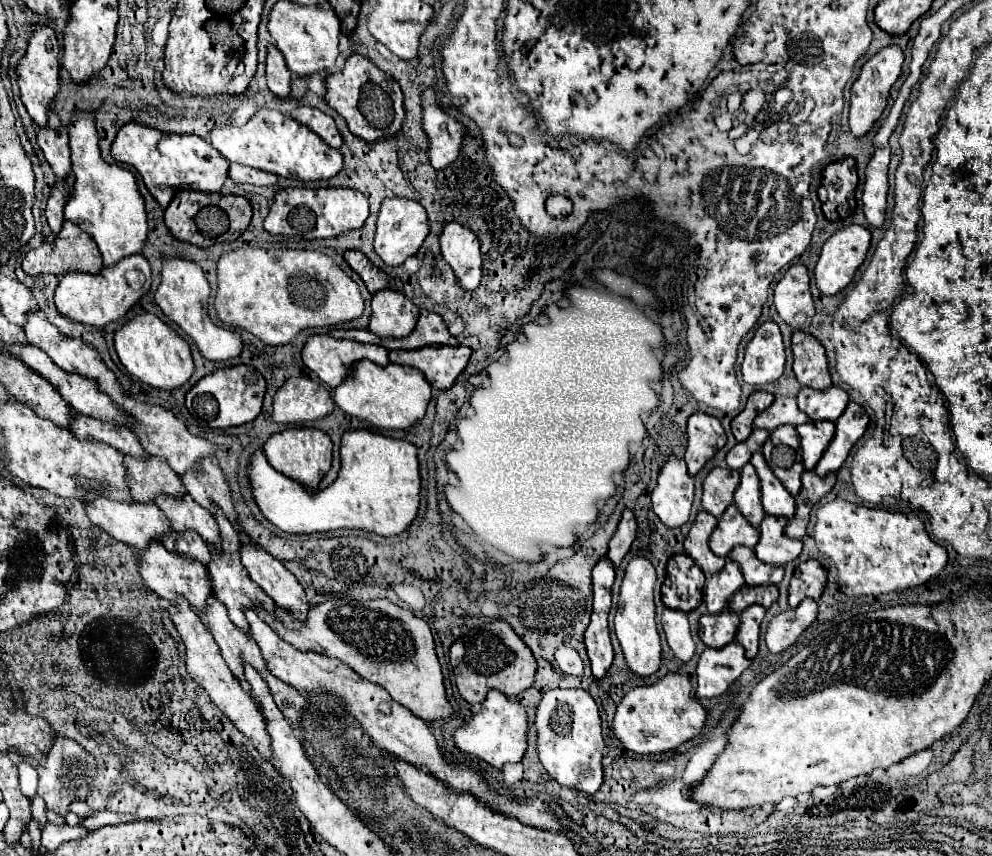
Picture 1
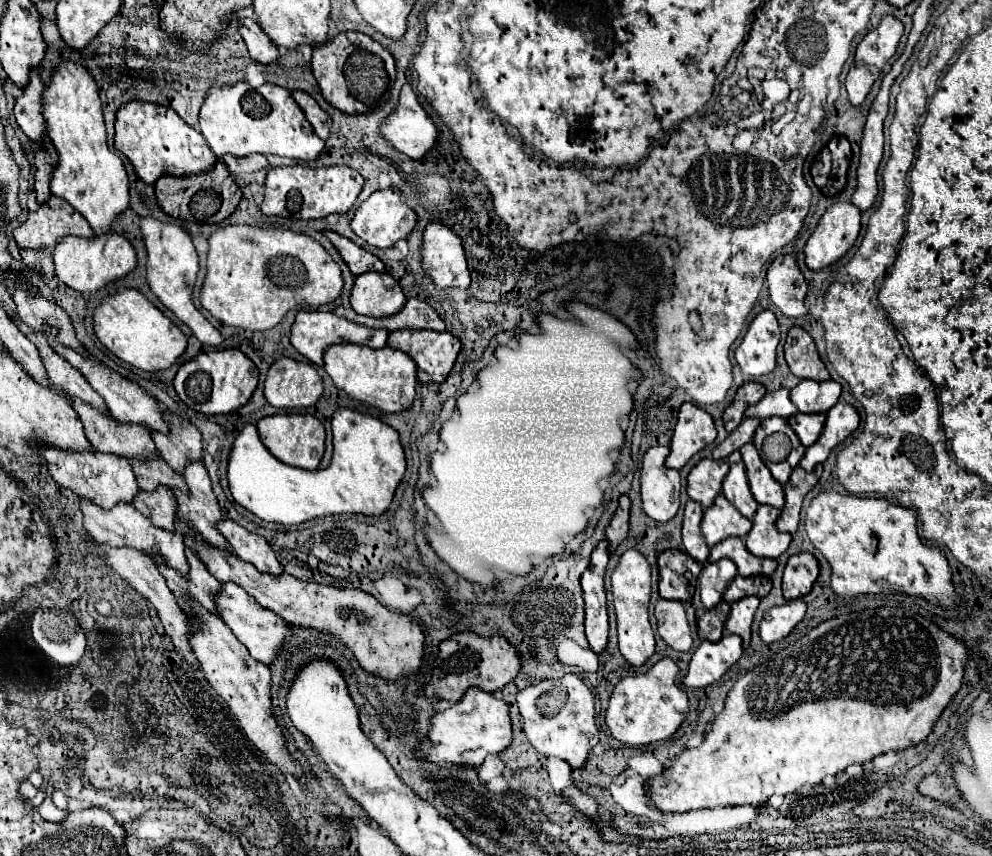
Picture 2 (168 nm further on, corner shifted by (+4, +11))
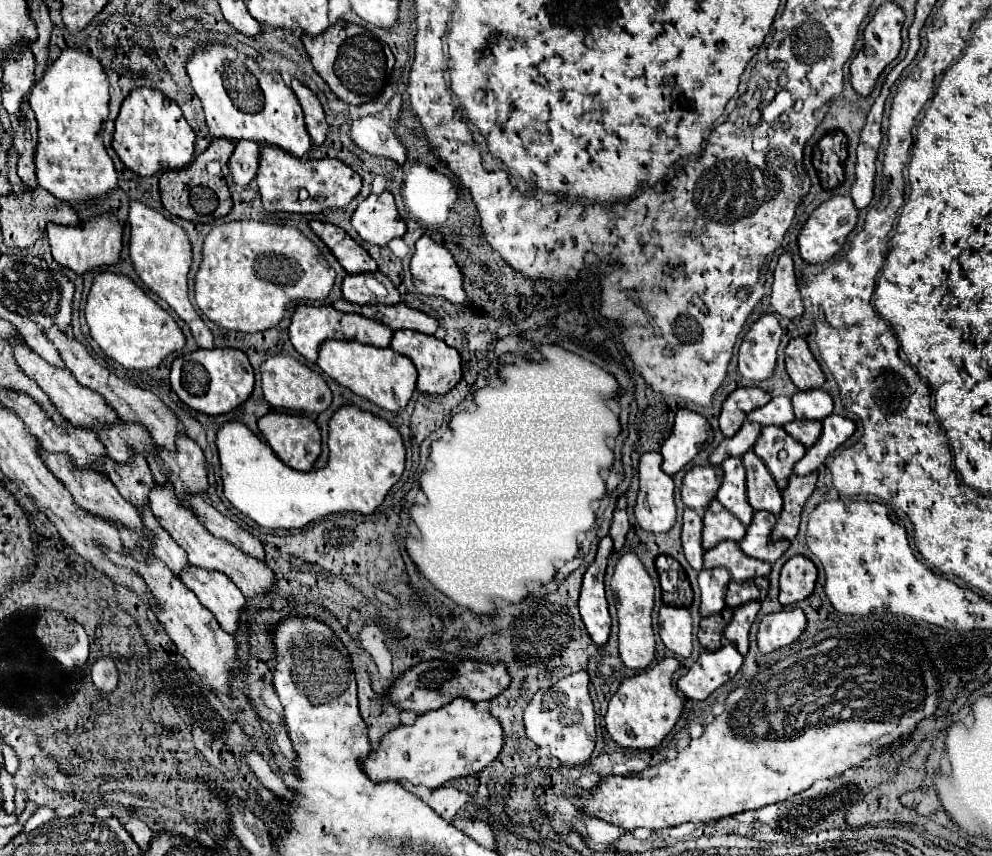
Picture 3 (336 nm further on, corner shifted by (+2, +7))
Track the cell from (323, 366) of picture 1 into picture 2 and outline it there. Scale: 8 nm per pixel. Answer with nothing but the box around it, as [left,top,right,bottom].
[291,311,387,365]

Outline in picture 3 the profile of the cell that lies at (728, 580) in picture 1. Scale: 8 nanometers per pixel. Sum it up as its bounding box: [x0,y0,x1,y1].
[697,569,731,617]

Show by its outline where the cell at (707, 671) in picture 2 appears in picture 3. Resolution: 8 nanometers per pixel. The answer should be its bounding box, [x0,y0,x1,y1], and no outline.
[677,643,743,701]

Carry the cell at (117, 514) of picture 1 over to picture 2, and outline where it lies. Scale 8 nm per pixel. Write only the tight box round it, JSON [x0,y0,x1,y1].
[41,449,141,511]

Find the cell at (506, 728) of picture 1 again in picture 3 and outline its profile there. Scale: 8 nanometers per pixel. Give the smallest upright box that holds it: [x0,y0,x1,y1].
[361,697,503,789]

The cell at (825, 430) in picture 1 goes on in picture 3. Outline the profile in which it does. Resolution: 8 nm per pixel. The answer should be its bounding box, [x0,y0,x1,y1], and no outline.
[783,419,821,447]

